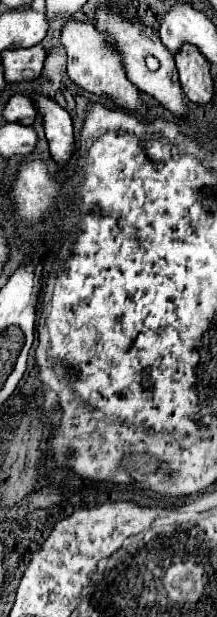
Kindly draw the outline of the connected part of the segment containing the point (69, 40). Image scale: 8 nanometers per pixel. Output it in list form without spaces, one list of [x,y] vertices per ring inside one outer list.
[[[67,17],[65,25],[61,29],[61,43],[67,51],[67,73],[69,73],[71,81],[75,81],[79,87],[83,87],[85,91],[89,91],[93,95],[111,99],[121,109],[139,111],[143,117],[147,115],[147,109],[139,97],[139,89],[129,79],[125,79],[123,65],[119,63],[119,57],[115,57],[115,51],[111,49],[109,41],[103,33],[95,31],[95,27],[91,23],[75,21],[73,17]]]

